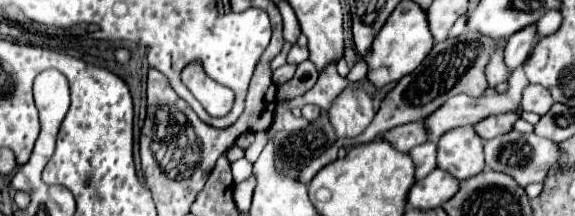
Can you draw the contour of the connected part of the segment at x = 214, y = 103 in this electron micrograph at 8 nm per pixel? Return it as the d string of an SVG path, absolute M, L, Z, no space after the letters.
M199 63L189 65L181 77L189 91L195 95L195 99L205 107L205 111L211 117L225 117L231 111L235 93L229 87L207 77Z

